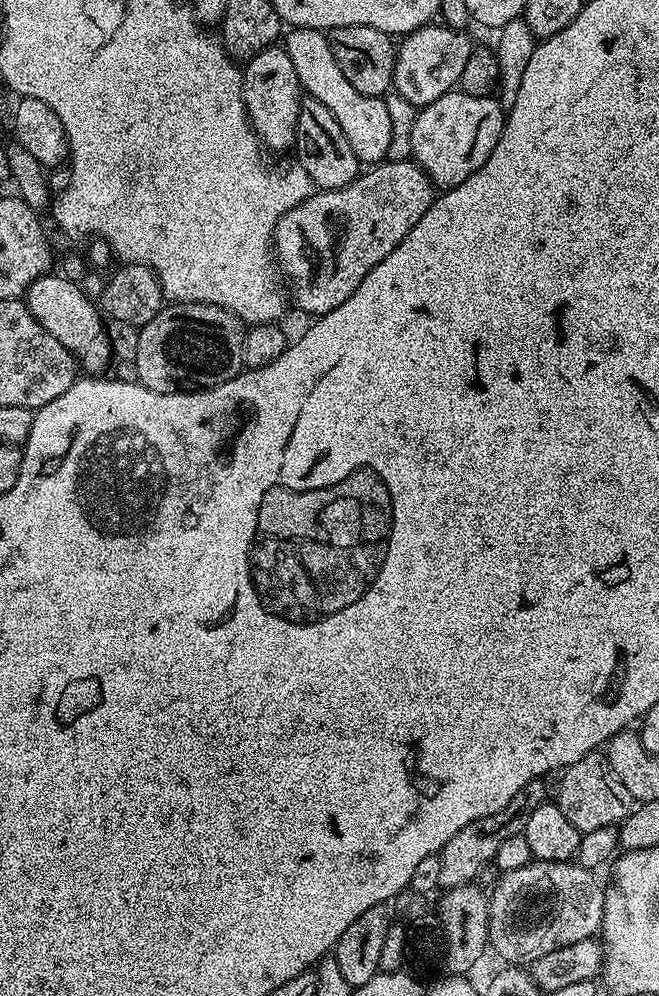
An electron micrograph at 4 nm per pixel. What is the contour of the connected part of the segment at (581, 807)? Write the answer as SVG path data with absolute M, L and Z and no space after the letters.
M599 751L591 752L586 758L563 769L560 778L560 789L554 796L555 803L560 805L562 814L566 814L570 826L574 826L581 834L618 826L634 807L630 790L626 790L618 774L614 774L607 755Z

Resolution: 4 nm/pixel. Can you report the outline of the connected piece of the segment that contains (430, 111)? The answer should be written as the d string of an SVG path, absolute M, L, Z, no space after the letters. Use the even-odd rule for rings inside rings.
M451 90L434 102L421 107L416 114L412 132L411 159L415 160L432 179L437 189L447 190L466 182L474 170L478 170L490 158L494 146L498 146L498 138L504 129L506 111L495 95L472 97L459 90Z

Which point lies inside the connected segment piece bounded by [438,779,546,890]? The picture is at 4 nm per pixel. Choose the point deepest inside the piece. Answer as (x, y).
(475, 846)

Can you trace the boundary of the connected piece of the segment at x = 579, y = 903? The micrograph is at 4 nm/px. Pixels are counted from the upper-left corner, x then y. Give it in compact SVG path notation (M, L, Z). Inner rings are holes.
M533 859L522 870L510 870L499 877L488 896L488 942L512 966L528 966L532 961L583 940L591 940L601 931L604 922L605 889L593 873L572 862Z

